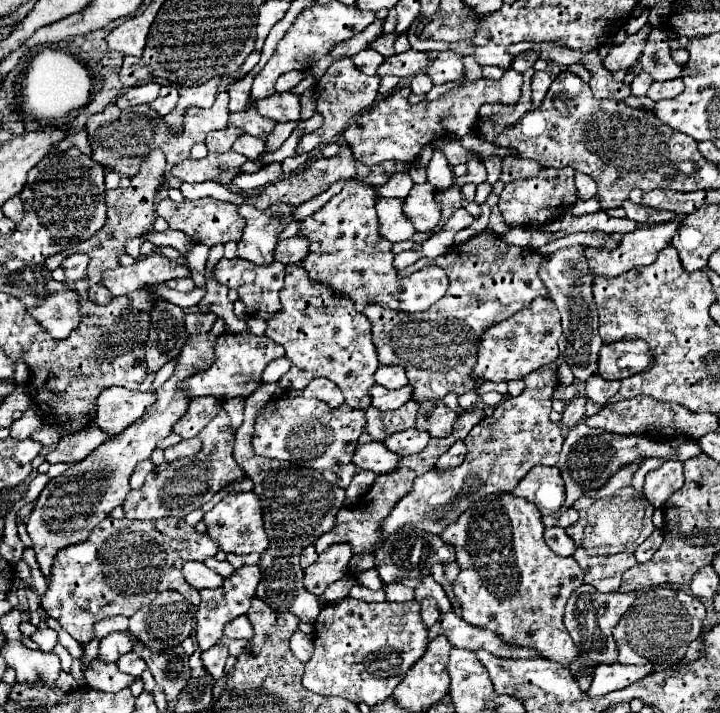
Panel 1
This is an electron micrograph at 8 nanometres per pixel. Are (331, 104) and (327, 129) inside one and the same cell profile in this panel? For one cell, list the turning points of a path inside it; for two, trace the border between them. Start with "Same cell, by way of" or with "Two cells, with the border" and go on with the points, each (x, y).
Same cell, by way of (340, 120)

